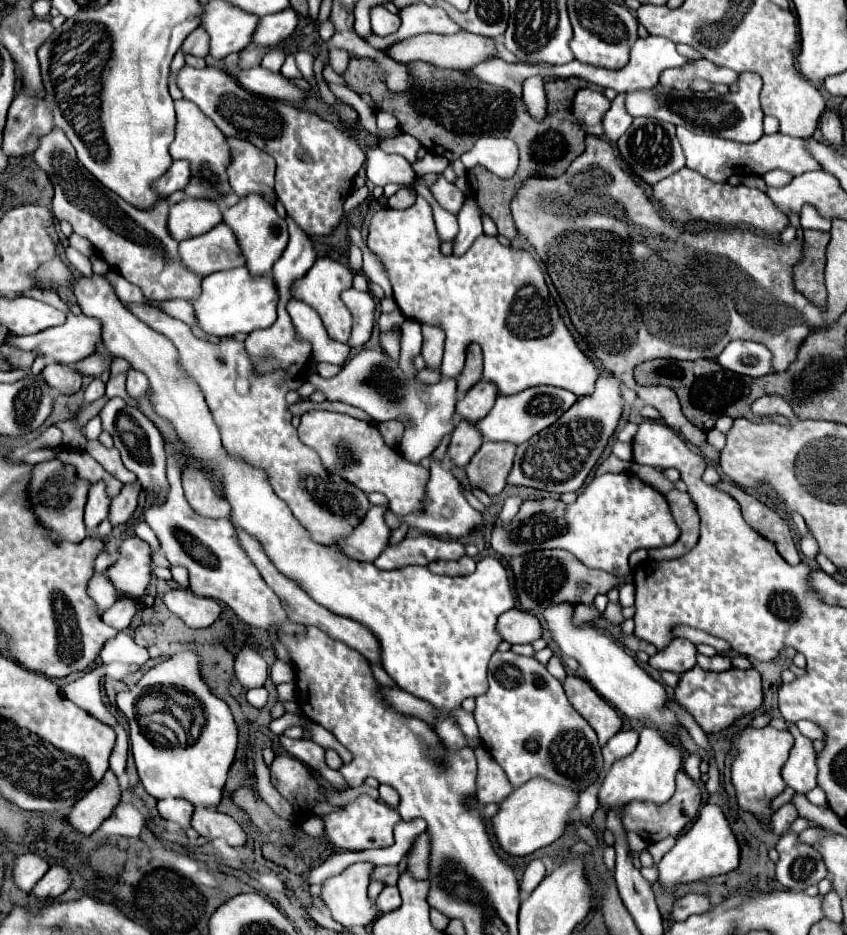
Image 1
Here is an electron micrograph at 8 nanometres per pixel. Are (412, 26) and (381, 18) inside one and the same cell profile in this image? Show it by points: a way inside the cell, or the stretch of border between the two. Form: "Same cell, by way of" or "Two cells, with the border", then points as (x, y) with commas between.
Two cells, with the border (374, 33), (380, 37), (387, 37), (396, 34), (399, 31), (399, 28), (402, 24), (400, 13)

